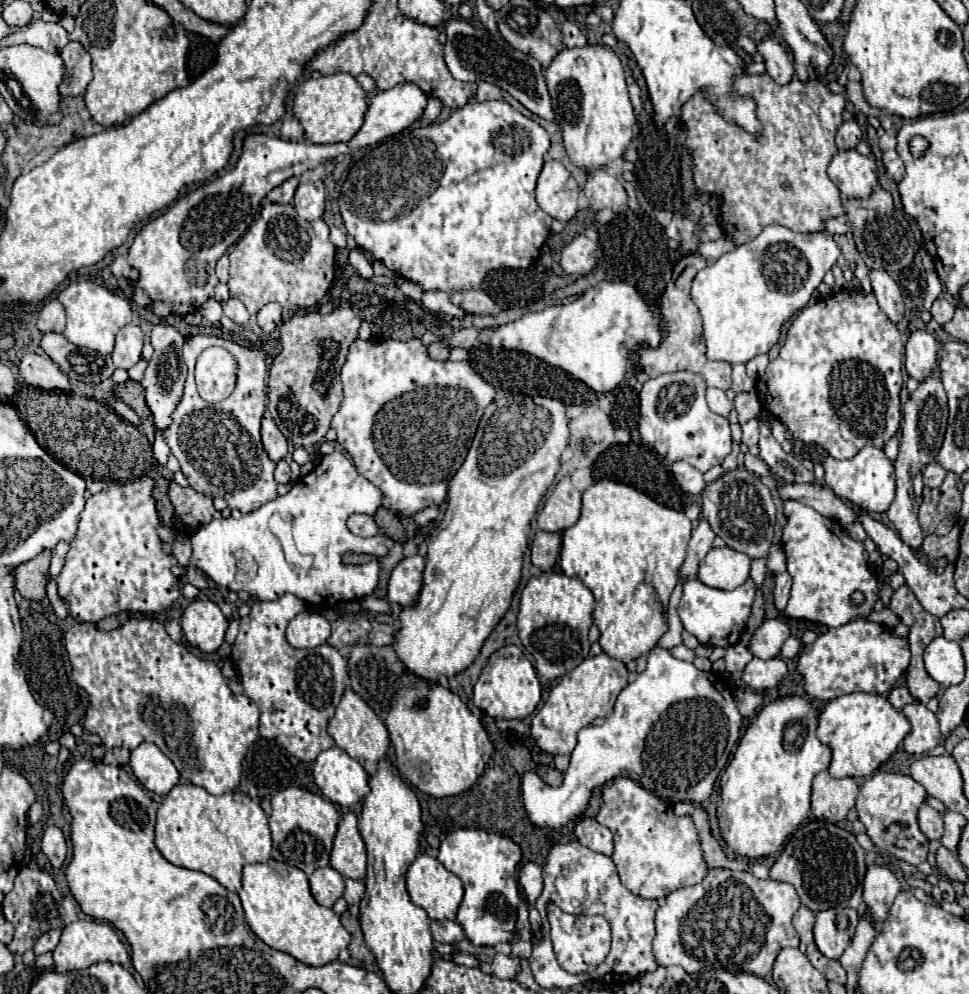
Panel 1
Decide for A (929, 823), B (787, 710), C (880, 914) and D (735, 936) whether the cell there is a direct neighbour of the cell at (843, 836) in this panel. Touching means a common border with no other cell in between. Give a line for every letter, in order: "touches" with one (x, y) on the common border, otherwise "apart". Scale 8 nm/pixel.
A: apart
B: touches (791, 834)
C: touches (863, 883)
D: touches (792, 887)

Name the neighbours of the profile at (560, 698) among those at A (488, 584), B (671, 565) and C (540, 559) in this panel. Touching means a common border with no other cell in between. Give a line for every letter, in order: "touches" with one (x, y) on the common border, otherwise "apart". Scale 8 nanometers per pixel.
A: apart
B: touches (614, 658)
C: apart

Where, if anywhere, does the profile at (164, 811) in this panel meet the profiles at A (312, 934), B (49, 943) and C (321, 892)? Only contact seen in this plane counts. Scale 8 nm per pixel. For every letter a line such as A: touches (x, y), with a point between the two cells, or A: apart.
A: touches (245, 865)
B: apart
C: apart

